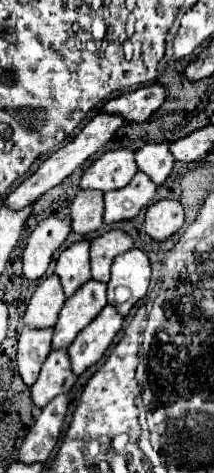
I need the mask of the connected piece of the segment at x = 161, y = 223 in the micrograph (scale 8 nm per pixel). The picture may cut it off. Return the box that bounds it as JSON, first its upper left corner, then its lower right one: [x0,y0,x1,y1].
[144,200,184,240]

